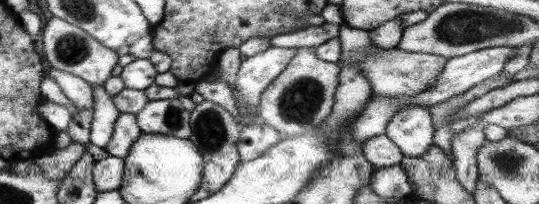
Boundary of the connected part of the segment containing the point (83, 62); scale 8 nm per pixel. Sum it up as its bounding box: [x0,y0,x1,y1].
[41,18,120,88]

